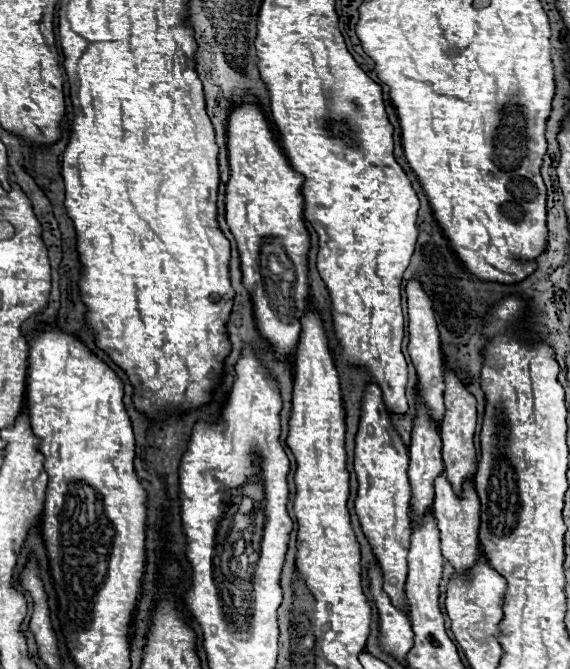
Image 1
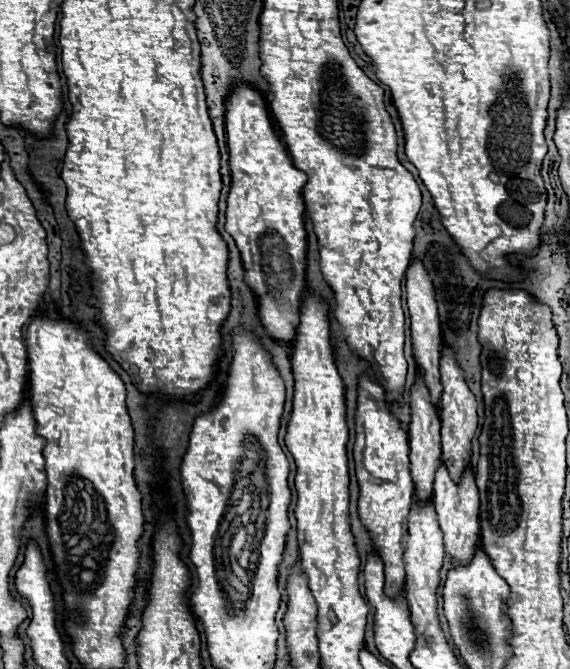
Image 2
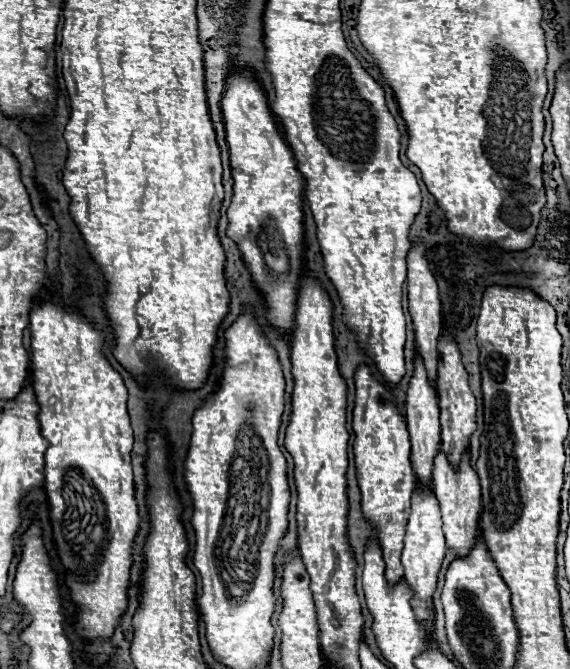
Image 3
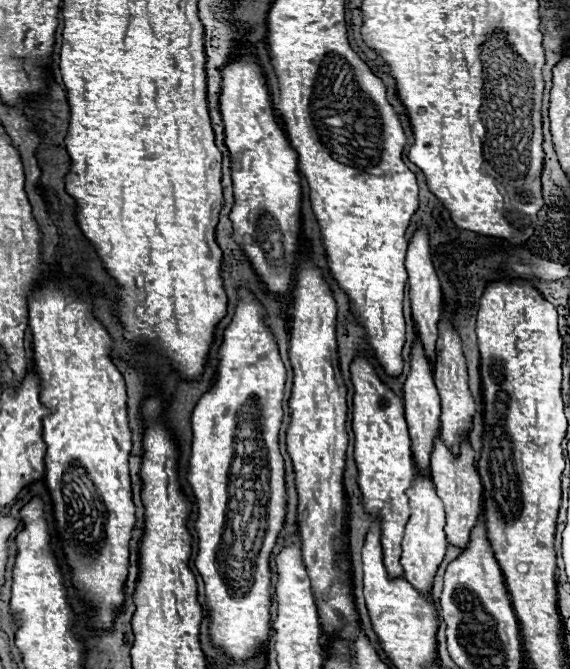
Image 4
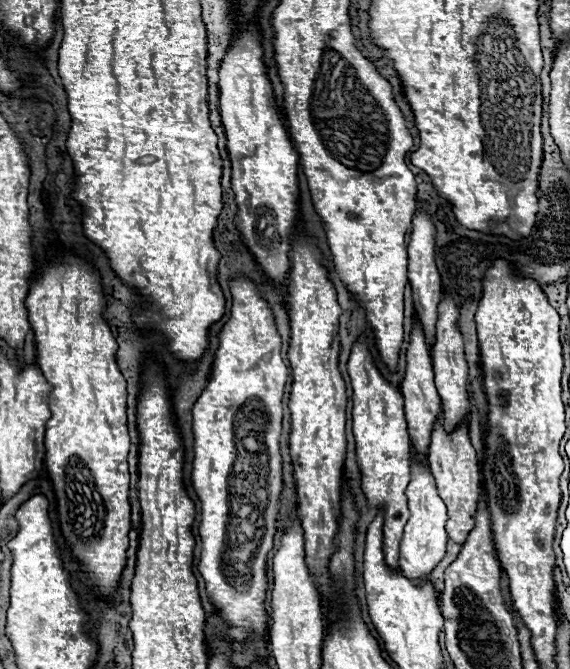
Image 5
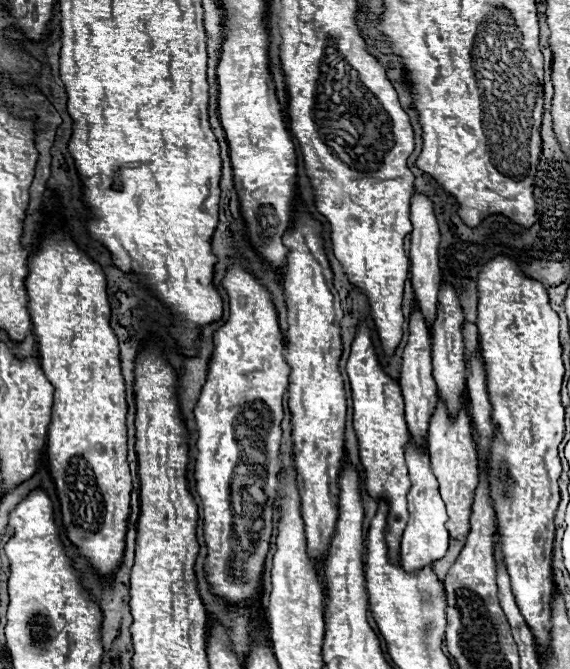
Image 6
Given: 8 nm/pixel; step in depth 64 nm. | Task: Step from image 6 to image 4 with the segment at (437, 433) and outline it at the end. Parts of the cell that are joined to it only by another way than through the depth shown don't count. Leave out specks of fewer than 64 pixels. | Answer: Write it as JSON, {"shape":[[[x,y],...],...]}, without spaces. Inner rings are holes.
{"shape":[[[436,438],[434,452],[432,452],[430,460],[432,460],[430,478],[436,486],[436,492],[438,492],[440,500],[444,502],[444,510],[446,510],[444,532],[446,532],[450,544],[464,550],[470,542],[470,532],[476,526],[476,520],[478,520],[480,510],[482,510],[482,502],[480,502],[482,484],[480,484],[480,476],[474,468],[474,450],[470,448],[470,444],[466,440],[462,440],[460,456],[454,456],[454,454],[450,454],[450,450],[446,450],[444,442],[440,438]]]}

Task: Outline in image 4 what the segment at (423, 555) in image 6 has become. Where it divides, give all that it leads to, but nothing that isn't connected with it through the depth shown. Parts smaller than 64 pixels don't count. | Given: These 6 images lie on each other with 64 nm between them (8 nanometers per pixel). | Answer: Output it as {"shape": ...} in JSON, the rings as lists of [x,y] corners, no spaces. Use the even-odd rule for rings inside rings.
{"shape":[[[416,474],[412,488],[408,490],[408,498],[410,498],[410,508],[412,508],[412,516],[406,524],[406,532],[404,532],[404,540],[402,540],[402,558],[400,564],[404,566],[404,578],[420,592],[420,594],[430,594],[432,592],[432,582],[434,582],[434,574],[444,558],[446,552],[446,534],[444,534],[444,506],[442,500],[436,496],[434,484],[428,476],[420,476]]]}

